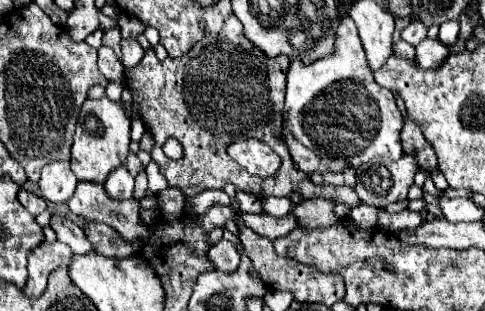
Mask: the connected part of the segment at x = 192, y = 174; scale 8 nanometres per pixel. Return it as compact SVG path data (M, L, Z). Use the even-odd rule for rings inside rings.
M230 16L224 24L224 28L216 34L216 36L206 36L204 40L200 40L200 44L192 46L192 50L180 58L166 58L164 62L160 62L154 54L154 50L146 50L144 58L140 60L140 64L136 68L132 68L130 72L124 72L124 80L132 92L132 100L140 106L140 118L144 122L144 126L148 128L148 132L154 138L154 148L152 148L152 160L158 164L160 172L164 174L164 178L168 180L168 184L172 188L178 188L182 194L186 196L194 196L202 190L222 190L226 184L234 184L234 186L242 186L244 184L244 170L240 166L236 166L236 162L232 162L226 154L226 146L228 142L214 136L208 128L246 128L248 136L258 138L262 142L266 142L280 158L282 158L282 166L278 168L278 172L270 178L252 178L252 192L258 192L258 198L268 198L268 196L292 196L298 194L302 200L312 200L312 198L324 198L330 200L334 204L344 204L350 210L360 206L360 198L356 194L354 188L350 186L330 186L330 184L312 184L310 178L300 172L298 168L294 168L292 158L288 156L288 150L284 148L284 144L280 144L280 128L282 128L282 106L284 106L284 90L286 90L286 72L288 72L288 56L276 56L272 60L264 58L264 52L260 52L242 32L242 24L236 16ZM168 138L176 138L182 148L184 148L184 156L180 160L170 160L162 146L166 144Z

